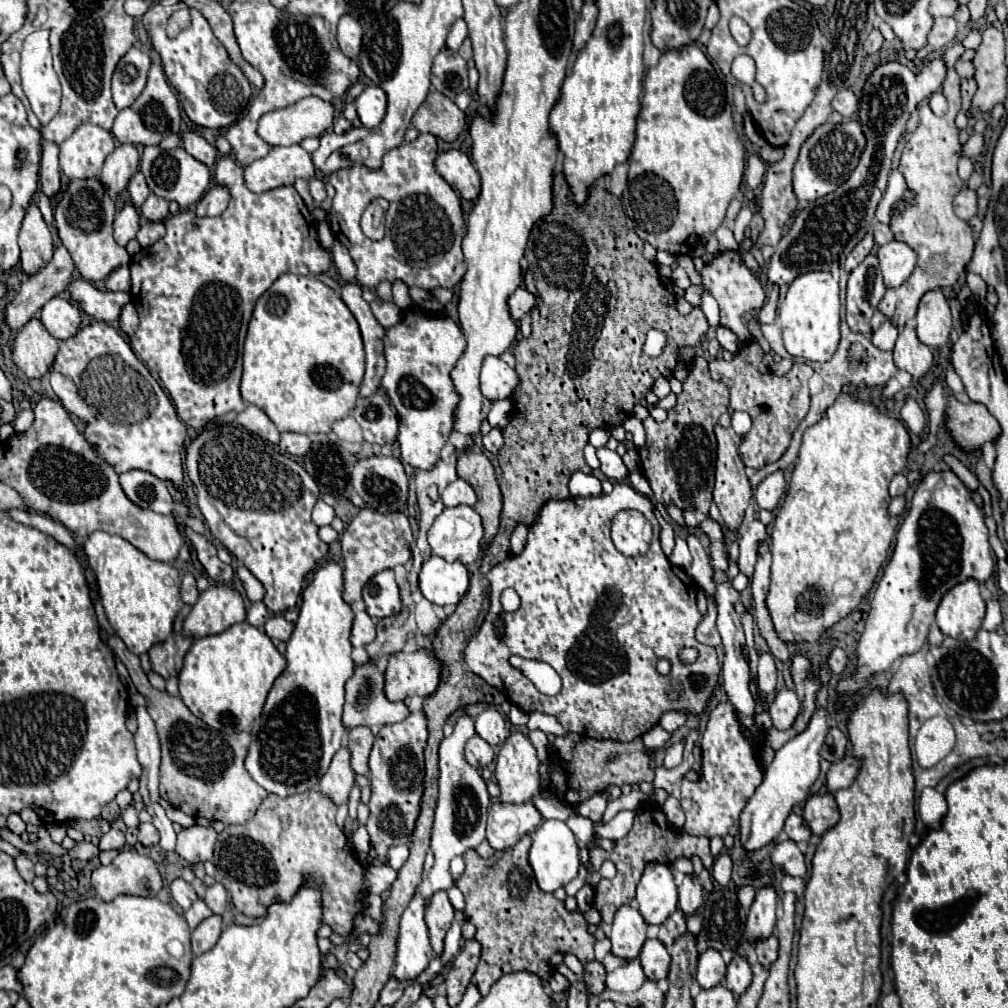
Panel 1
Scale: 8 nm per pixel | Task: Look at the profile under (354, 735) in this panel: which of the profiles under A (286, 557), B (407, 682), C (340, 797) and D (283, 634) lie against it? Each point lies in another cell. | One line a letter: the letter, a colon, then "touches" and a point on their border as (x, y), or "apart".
A: apart
B: apart
C: touches (349, 758)
D: apart

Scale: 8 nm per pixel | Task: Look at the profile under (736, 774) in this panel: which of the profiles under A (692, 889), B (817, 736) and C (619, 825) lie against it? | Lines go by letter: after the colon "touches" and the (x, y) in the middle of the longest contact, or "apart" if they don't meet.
A: apart
B: touches (746, 804)
C: apart

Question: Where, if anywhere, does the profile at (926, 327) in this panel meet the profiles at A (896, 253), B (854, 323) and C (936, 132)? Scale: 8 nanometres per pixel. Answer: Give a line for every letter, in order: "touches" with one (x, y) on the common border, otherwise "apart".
A: apart
B: apart
C: touches (922, 296)

